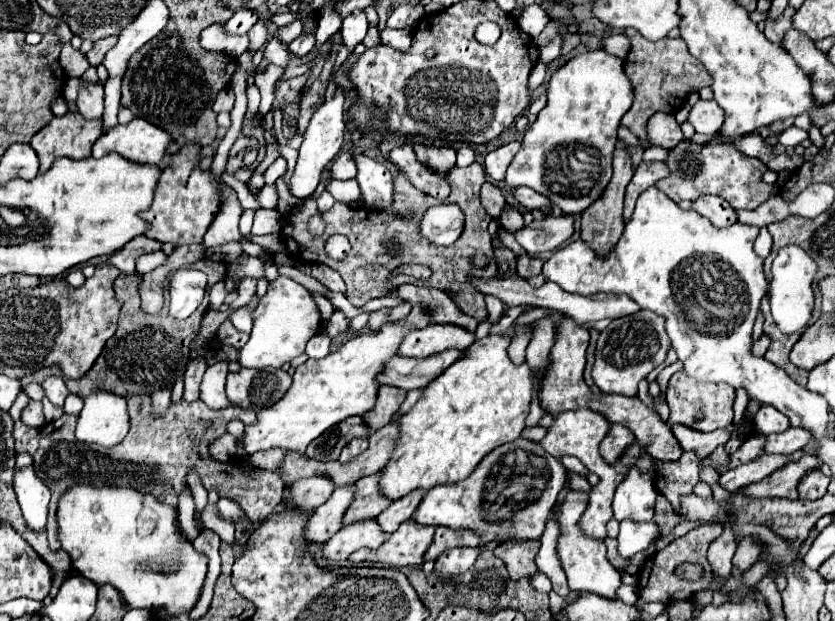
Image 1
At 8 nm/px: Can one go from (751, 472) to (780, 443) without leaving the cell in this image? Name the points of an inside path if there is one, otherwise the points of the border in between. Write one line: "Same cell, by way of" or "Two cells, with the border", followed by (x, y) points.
Two cells, with the border (764, 453), (770, 455), (782, 454), (785, 456), (790, 456), (791, 454), (794, 454), (797, 450), (803, 449)

